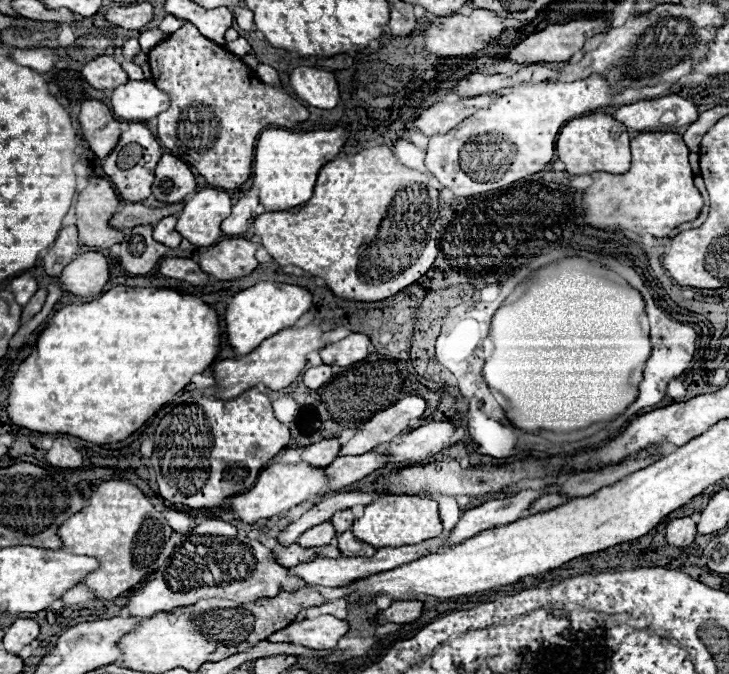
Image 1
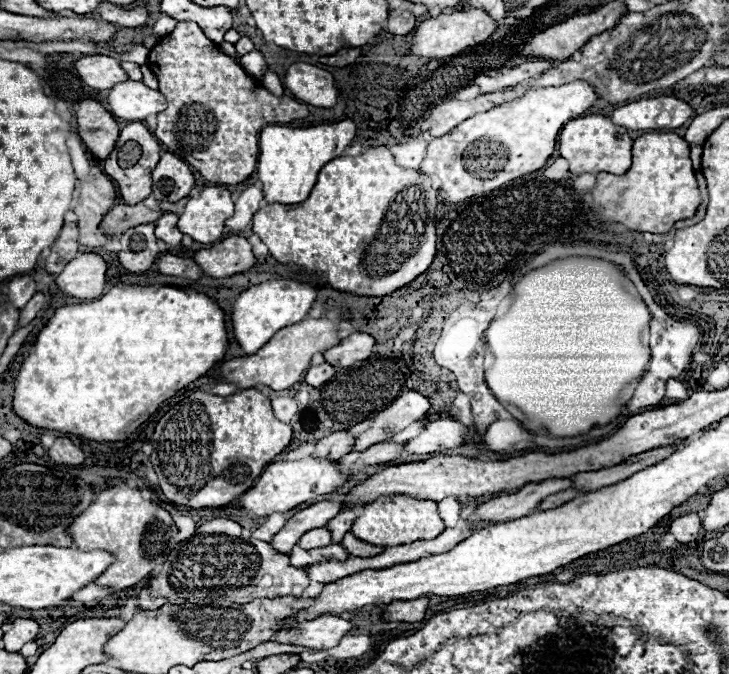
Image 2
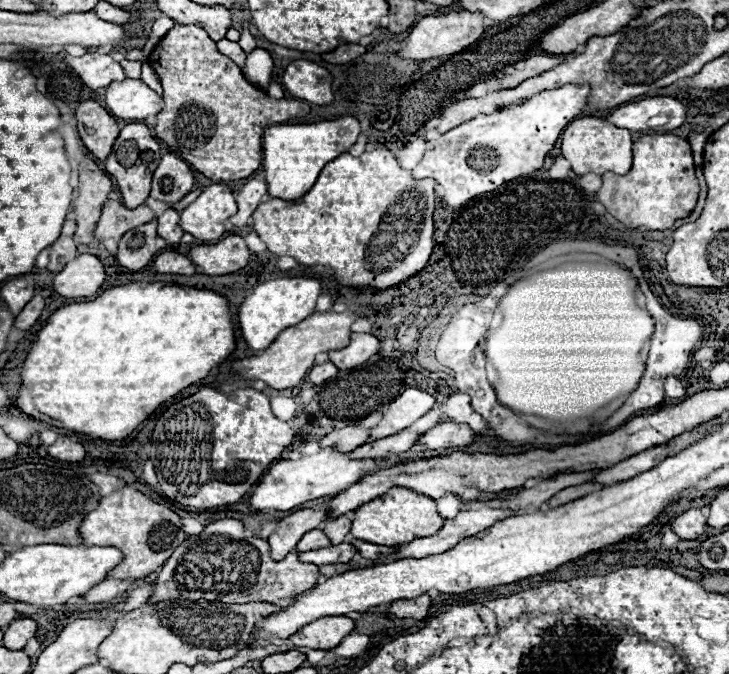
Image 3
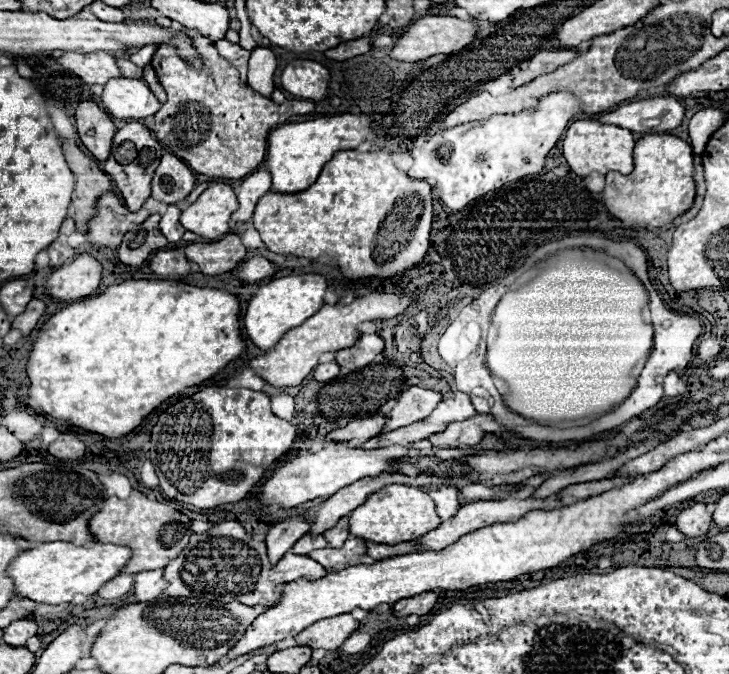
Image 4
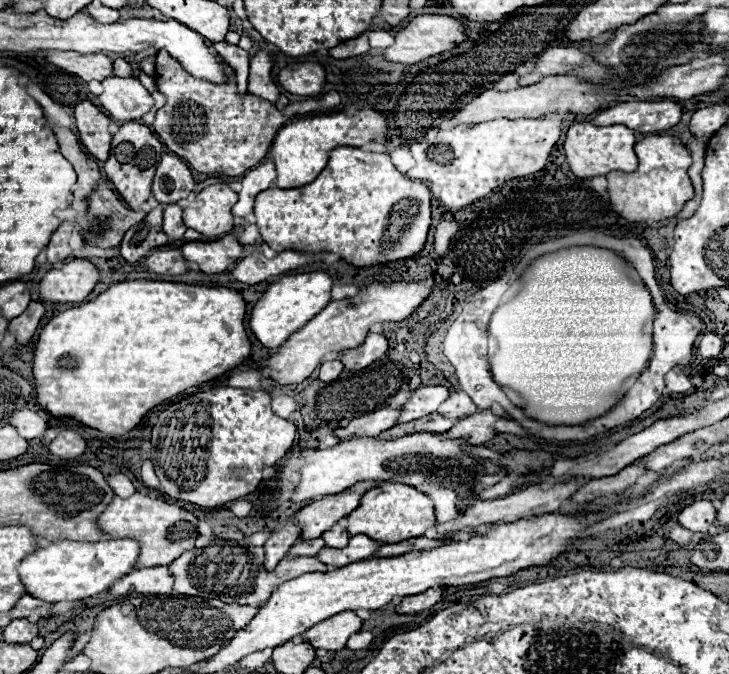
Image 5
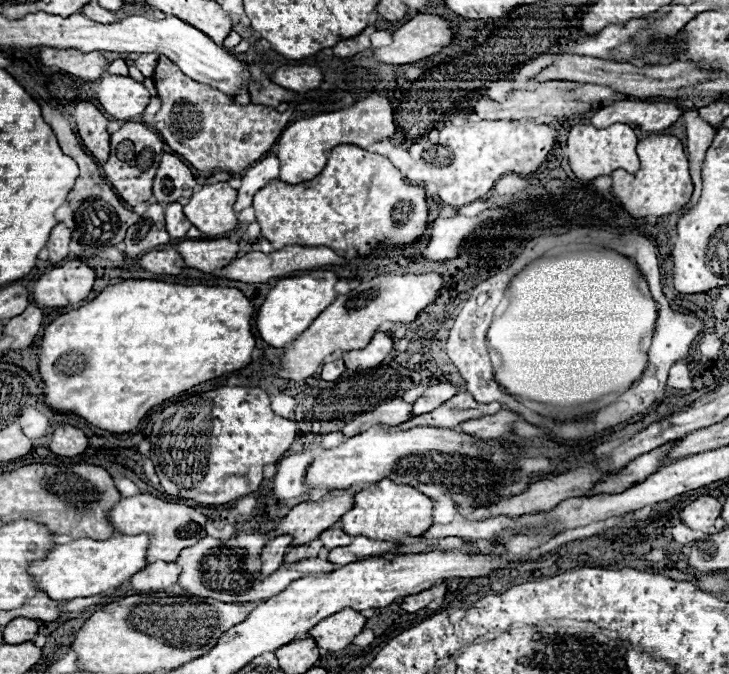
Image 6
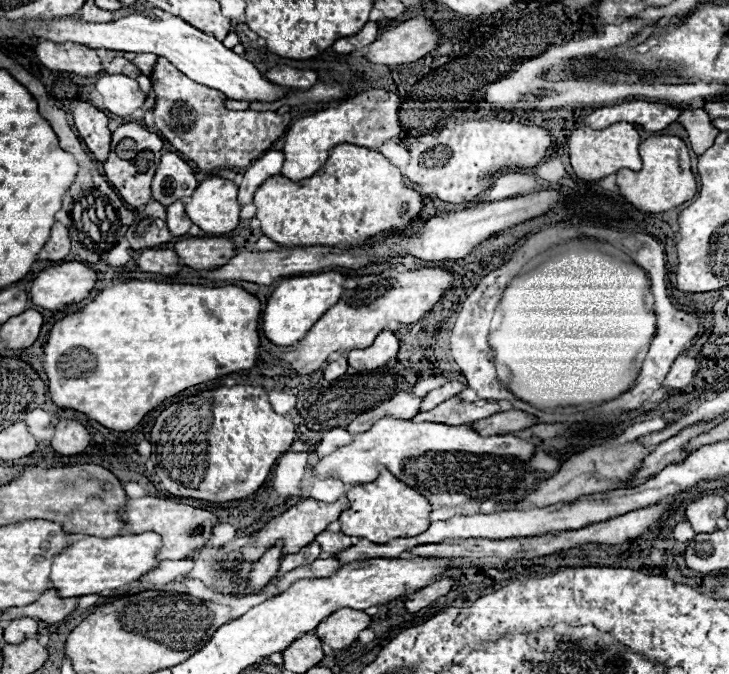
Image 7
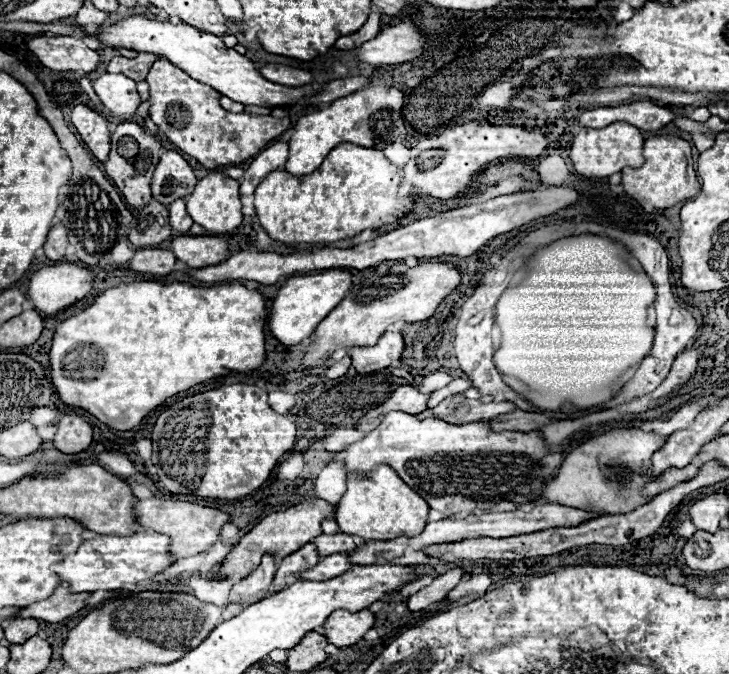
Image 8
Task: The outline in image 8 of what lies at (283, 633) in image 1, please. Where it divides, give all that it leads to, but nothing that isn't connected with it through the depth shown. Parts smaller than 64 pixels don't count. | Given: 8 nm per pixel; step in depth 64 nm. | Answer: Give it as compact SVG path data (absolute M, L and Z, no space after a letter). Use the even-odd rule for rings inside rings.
M366 608L364 612L346 612L346 610L336 610L332 616L328 616L324 624L324 636L328 638L330 644L338 648L348 648L364 638L364 634L374 626L376 618L374 614Z

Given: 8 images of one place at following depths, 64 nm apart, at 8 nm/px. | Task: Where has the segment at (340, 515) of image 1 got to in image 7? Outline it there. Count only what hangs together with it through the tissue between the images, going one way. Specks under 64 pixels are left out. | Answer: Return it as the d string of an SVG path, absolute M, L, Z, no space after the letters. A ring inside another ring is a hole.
M324 532L324 534L316 536L316 542L320 544L322 552L326 552L326 554L336 554L336 552L342 552L342 548L352 546L350 536L342 534L342 532Z

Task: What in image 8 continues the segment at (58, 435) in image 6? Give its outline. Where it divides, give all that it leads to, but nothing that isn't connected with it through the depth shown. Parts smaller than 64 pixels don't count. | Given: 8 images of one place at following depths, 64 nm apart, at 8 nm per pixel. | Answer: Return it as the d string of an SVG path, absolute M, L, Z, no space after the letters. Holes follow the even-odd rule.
M64 416L54 436L54 446L60 452L76 454L92 444L92 426L80 416Z

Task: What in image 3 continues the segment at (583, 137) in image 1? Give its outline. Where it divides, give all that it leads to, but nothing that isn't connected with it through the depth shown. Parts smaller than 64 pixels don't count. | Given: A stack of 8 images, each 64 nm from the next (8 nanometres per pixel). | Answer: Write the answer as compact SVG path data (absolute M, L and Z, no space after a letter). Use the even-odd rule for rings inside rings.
M578 118L572 120L564 134L562 134L562 156L568 158L572 164L572 170L582 176L588 172L604 174L604 172L616 172L616 174L628 174L632 168L632 136L624 128L616 128L614 124L608 124L604 118Z

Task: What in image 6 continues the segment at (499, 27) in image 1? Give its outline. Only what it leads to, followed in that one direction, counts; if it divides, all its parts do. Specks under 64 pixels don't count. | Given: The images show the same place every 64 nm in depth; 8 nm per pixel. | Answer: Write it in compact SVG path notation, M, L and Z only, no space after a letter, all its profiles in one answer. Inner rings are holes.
M416 14L392 34L390 46L374 48L374 58L384 64L414 64L452 42L448 20L432 14Z

